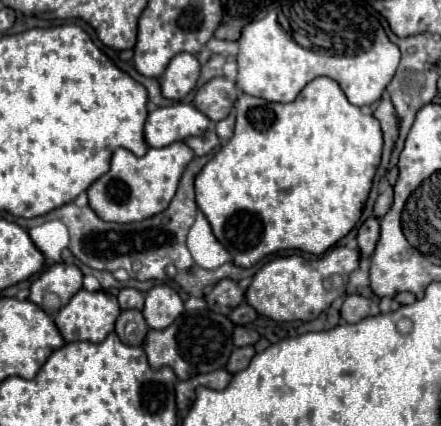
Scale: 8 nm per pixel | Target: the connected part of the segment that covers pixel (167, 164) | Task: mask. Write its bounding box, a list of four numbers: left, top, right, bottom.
[87,141,193,223]

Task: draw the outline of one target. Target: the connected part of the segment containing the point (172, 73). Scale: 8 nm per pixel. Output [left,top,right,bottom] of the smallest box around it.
[161,53,201,101]

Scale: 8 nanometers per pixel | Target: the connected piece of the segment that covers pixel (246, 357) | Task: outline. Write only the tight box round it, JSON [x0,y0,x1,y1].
[227,347,255,373]

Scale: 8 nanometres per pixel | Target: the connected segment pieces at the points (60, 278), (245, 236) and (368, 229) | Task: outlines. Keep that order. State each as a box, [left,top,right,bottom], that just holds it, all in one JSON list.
[[31,263,83,305],[195,77,383,267],[357,217,379,257]]

